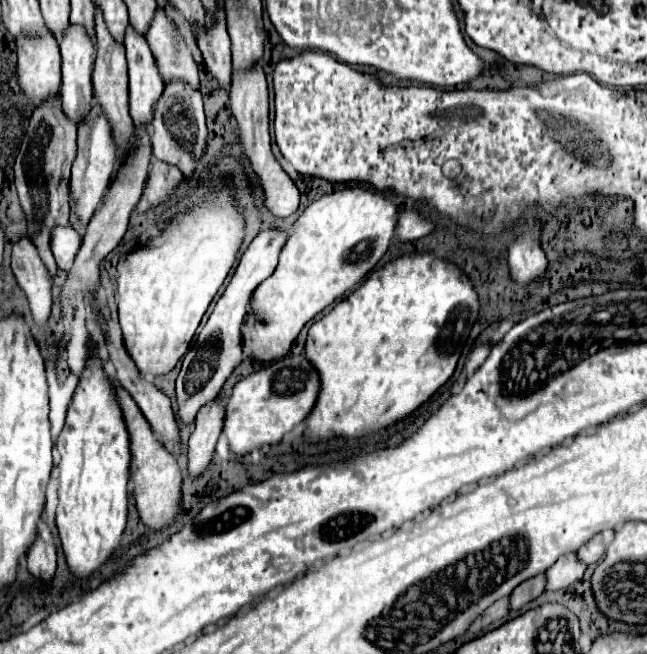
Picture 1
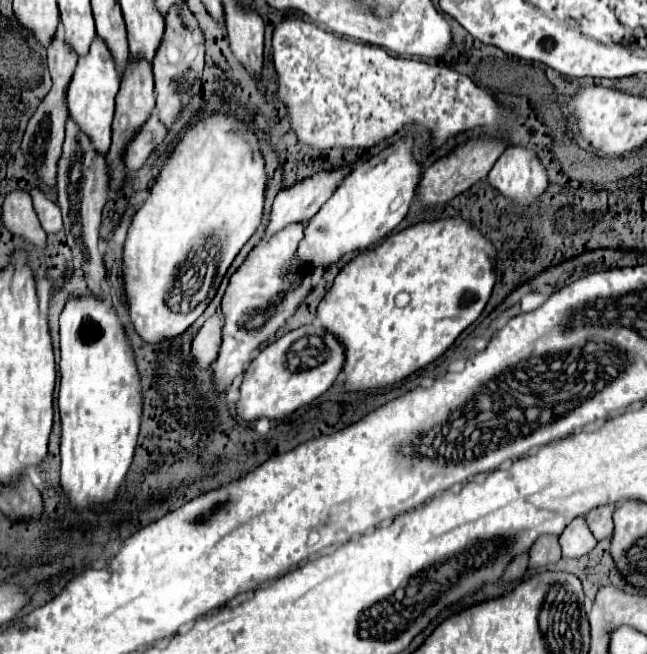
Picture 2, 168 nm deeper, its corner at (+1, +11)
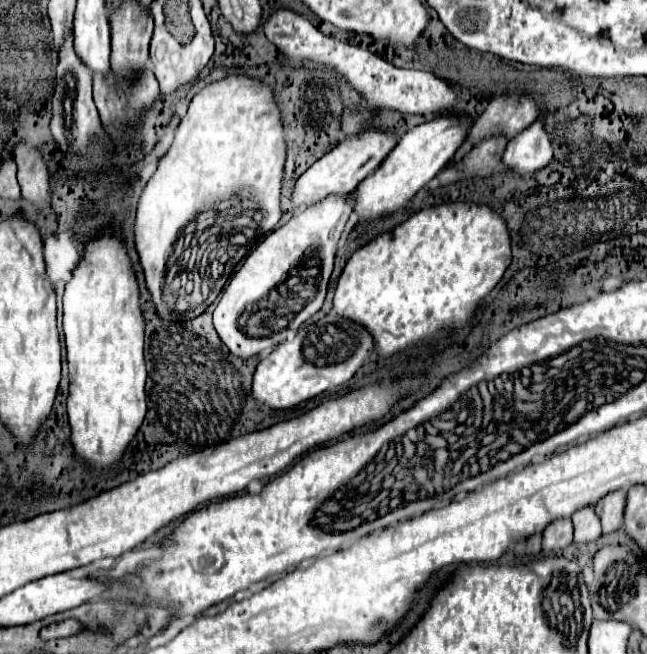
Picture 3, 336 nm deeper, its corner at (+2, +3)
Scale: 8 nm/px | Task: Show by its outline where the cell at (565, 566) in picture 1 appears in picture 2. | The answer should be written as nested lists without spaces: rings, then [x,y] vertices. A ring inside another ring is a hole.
[[[576,517],[560,535],[562,557],[582,557],[596,547],[596,539],[584,517]]]

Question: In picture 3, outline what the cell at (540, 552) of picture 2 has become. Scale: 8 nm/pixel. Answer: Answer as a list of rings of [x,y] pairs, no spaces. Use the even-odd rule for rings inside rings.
[[[559,519],[553,521],[545,531],[543,531],[543,553],[559,553],[573,541],[573,525],[569,519]]]

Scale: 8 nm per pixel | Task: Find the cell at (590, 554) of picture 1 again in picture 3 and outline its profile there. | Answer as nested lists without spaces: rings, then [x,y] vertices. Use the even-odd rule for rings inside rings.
[[[613,491],[595,505],[595,513],[599,515],[603,525],[603,535],[611,535],[621,527],[623,509],[625,509],[625,491]]]

